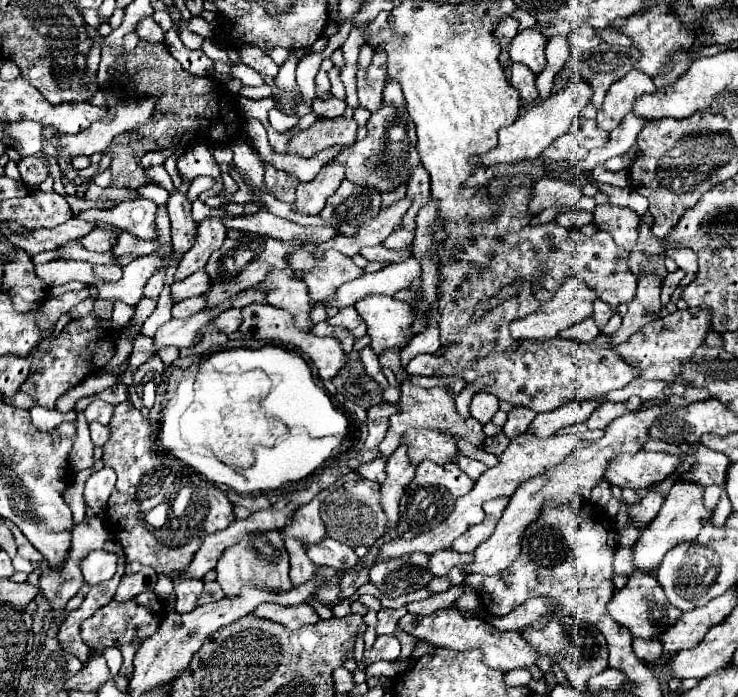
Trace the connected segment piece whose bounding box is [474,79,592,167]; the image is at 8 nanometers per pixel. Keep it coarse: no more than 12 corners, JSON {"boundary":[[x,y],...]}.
{"boundary":[[584,79],[498,131],[484,167],[536,161],[590,103]]}

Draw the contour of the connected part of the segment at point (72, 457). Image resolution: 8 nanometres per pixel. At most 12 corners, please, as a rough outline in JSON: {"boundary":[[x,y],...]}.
{"boundary":[[76,413],[76,439],[68,455],[74,471],[92,469],[88,423]]}

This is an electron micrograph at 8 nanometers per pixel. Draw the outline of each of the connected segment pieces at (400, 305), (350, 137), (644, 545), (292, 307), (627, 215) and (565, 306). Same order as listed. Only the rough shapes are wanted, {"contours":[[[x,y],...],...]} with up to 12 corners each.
{"contours":[[[368,295],[354,307],[374,353],[406,343],[414,321],[408,303]],[[318,119],[292,133],[290,153],[308,159],[356,141],[354,119]],[[676,481],[660,513],[634,545],[634,567],[660,565],[678,543],[694,541],[704,487]],[[274,269],[260,283],[270,305],[290,311],[298,329],[310,321],[302,279]],[[598,205],[594,225],[632,249],[640,217],[628,207]],[[570,277],[534,313],[514,319],[514,341],[554,339],[592,315],[598,297]]]}

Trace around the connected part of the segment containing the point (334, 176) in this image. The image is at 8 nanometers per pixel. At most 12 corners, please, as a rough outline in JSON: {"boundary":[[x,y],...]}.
{"boundary":[[324,165],[296,189],[294,209],[318,215],[344,179],[344,167]]}

